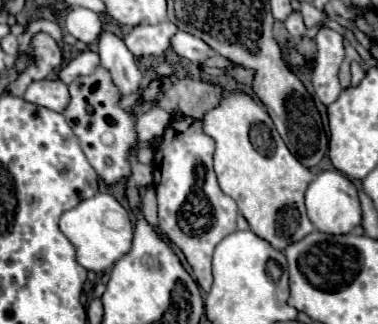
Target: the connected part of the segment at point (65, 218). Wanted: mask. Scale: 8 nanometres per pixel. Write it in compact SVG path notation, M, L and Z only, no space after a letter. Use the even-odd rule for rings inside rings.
M97 193L95 197L85 199L77 207L65 211L61 215L59 227L69 237L77 251L77 263L95 273L103 273L105 269L113 267L113 263L119 261L131 249L133 239L131 217L123 209L123 205L109 193Z

